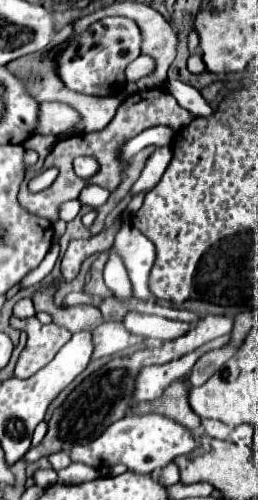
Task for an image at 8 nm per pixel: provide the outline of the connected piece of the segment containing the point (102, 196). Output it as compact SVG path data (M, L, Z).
M86 186L82 190L82 194L78 196L78 200L82 204L88 204L92 208L98 208L98 206L102 206L108 200L108 196L110 196L110 192L106 188L102 188L102 186Z

